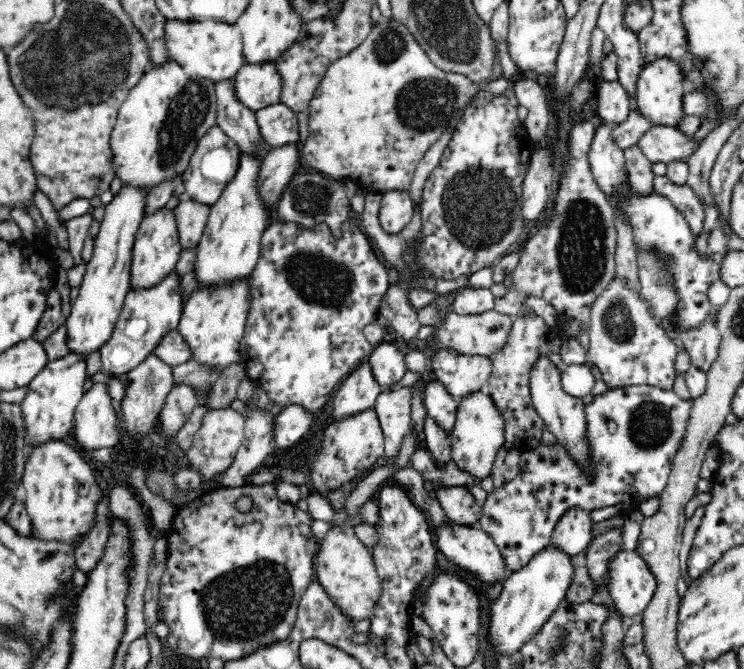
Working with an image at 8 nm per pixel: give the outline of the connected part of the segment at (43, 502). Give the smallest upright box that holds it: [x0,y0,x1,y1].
[21,438,100,546]

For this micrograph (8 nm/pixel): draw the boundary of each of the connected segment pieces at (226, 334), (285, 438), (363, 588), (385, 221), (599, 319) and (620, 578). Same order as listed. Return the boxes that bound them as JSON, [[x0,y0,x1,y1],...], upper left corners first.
[[178,275,253,367],[275,405,316,449],[314,524,382,620],[380,189,414,233],[587,273,679,390],[608,551,657,620]]

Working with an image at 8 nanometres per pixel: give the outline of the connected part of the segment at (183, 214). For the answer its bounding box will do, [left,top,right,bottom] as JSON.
[175,197,211,248]

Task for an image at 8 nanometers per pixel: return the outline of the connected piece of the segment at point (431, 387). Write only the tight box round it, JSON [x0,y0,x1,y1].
[422,378,458,433]

